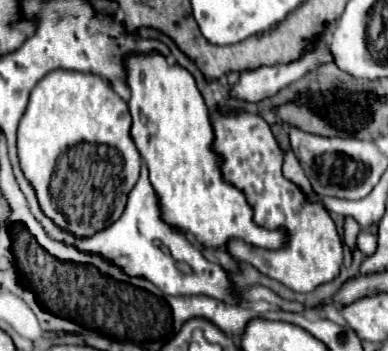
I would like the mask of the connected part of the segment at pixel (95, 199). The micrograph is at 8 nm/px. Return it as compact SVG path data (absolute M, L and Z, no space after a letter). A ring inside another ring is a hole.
M54 70L36 84L36 88L30 94L28 108L18 126L18 158L20 158L20 168L26 180L32 184L36 192L42 212L56 226L60 226L62 230L68 230L70 234L76 234L76 238L88 238L108 228L112 222L116 222L116 218L120 218L120 214L124 212L128 194L138 182L140 166L142 166L140 152L130 136L130 126L132 126L132 116L130 116L128 104L112 90L110 82L98 74L74 72L74 70ZM74 146L82 146L82 150L90 152L92 170L88 172L88 202L56 202L50 194L50 178L54 174L58 156L64 150L70 150Z

